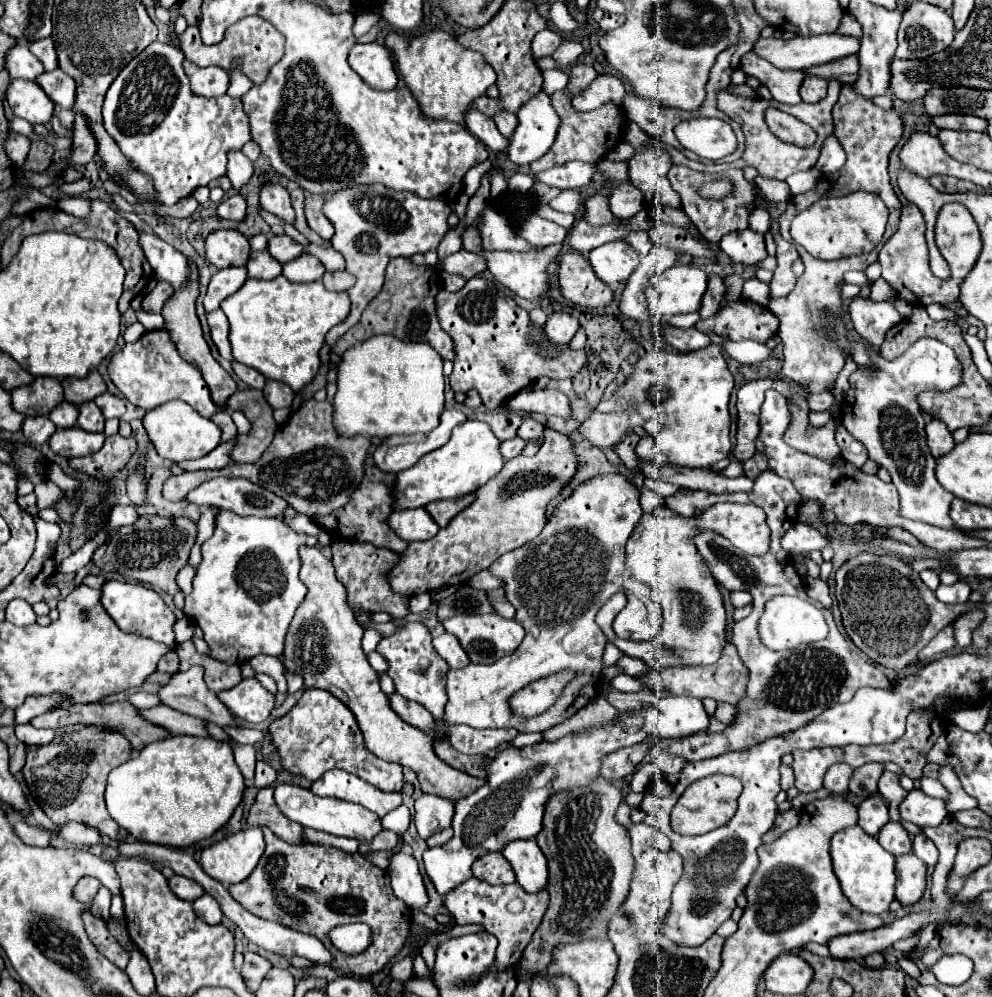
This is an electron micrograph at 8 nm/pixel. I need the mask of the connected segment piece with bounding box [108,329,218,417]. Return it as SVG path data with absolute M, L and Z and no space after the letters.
M166 329L148 331L136 343L126 343L118 353L112 355L108 373L110 373L112 383L118 387L118 391L132 405L138 405L146 411L150 411L162 403L168 403L172 399L186 401L202 417L212 417L218 411L200 371L178 355Z

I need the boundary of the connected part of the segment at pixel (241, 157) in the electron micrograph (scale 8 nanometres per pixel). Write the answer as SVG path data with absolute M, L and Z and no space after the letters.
M230 151L228 153L228 179L232 183L232 187L238 191L242 189L250 177L254 175L254 165L252 161L244 155L244 153L236 153L236 151Z

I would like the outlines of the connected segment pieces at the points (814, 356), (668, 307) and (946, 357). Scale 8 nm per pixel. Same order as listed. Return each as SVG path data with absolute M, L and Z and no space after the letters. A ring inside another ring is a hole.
M796 245L796 251L800 253L800 259L804 263L804 273L798 277L796 289L782 297L782 299L770 299L768 309L780 319L778 337L784 343L784 369L782 373L804 385L808 393L824 393L832 391L834 381L838 373L844 367L844 351L834 345L834 337L828 331L834 327L834 323L842 317L842 299L840 299L840 285L844 283L842 275L850 269L864 271L870 263L878 259L878 249L874 249L868 255L854 255L848 259L838 261L820 261L814 259L810 253L806 253L804 247Z
M676 265L650 279L646 289L650 313L658 319L700 309L708 275L694 265Z
M918 339L908 351L892 361L884 359L880 351L870 345L864 345L864 341L852 341L846 347L846 355L852 357L858 371L848 377L850 391L842 405L842 425L864 443L872 461L888 469L892 483L900 493L900 513L904 517L938 527L956 527L948 515L952 495L936 481L936 461L928 451L924 417L916 401L920 391L946 391L962 381L962 365L956 353L938 339ZM864 359L876 359L880 371L876 375L862 373L860 369L866 367Z

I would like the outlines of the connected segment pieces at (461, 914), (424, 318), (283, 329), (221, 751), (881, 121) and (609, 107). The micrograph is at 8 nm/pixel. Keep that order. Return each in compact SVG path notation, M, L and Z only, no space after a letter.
M468 879L456 889L452 889L444 899L446 909L452 913L458 925L482 925L486 933L492 933L498 940L496 960L491 971L504 971L518 965L522 951L530 943L534 931L538 929L544 911L548 907L548 893L540 891L538 895L530 895L520 885L488 885L480 879Z
M396 257L386 267L386 279L382 291L370 301L364 309L364 315L356 327L352 327L332 349L334 353L342 355L350 347L366 341L374 335L394 335L402 341L422 341L432 345L440 357L454 359L454 345L448 333L442 331L438 317L436 317L436 303L434 297L438 295L438 273L432 267L414 267L404 257Z
M276 277L270 281L262 279L248 279L238 293L228 297L222 303L222 309L230 321L230 343L232 343L232 355L236 361L258 369L266 375L266 379L284 381L290 385L296 393L312 381L312 377L318 373L320 365L320 349L324 345L326 333L342 323L350 313L350 297L348 293L332 293L324 289L322 281L316 283L290 283L286 277Z
M174 735L164 741L154 741L152 745L146 745L130 761L116 767L108 775L106 807L112 819L120 827L124 827L134 839L174 849L186 849L196 841L212 837L228 823L234 809L242 801L244 789L244 777L234 763L232 749L226 741L216 741L212 737Z
M842 85L840 99L832 109L832 117L834 117L834 133L838 135L838 141L844 147L848 159L844 167L838 171L838 179L834 181L832 189L826 191L826 195L838 197L852 191L868 191L880 195L880 199L886 203L890 211L888 229L886 229L886 237L890 237L898 229L898 219L902 209L888 177L888 155L898 143L898 139L902 137L900 115L896 111L886 111L882 107L876 107L870 99L864 99L858 93L854 93L852 85Z
M578 61L578 63L570 65L570 67L566 67L566 73L568 73L568 77L570 77L566 89L552 93L552 105L556 107L558 115L562 117L562 125L560 125L560 129L558 129L558 137L556 137L552 149L550 149L544 157L536 159L536 161L530 165L530 171L532 171L534 175L540 173L540 171L544 171L544 169L552 169L552 167L556 167L556 165L562 165L562 163L574 161L574 159L584 161L584 163L598 163L598 161L604 159L604 155L606 155L610 149L614 149L614 147L622 141L622 137L624 137L624 119L626 119L626 117L624 117L624 111L620 109L620 105L616 105L616 103L606 103L606 105L602 105L600 109L588 111L588 113L580 113L580 111L576 111L576 109L572 107L572 95L584 91L584 89L596 79L596 75L598 75L596 69L594 69L592 65L586 65L586 63L580 63L580 61Z

